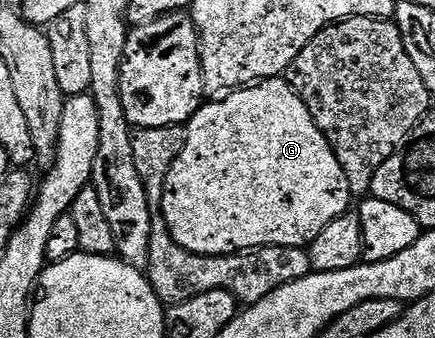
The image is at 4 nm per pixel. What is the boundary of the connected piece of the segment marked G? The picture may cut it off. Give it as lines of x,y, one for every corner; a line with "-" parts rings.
271,77
208,100
200,105
185,128
185,147
181,147
181,155
177,155
173,167
169,167
158,210
171,237
185,247
185,251
206,257
224,257
266,245
310,247
313,239
317,239
333,219
352,208
349,179
345,179
337,155
317,127
309,107
305,107
283,77

